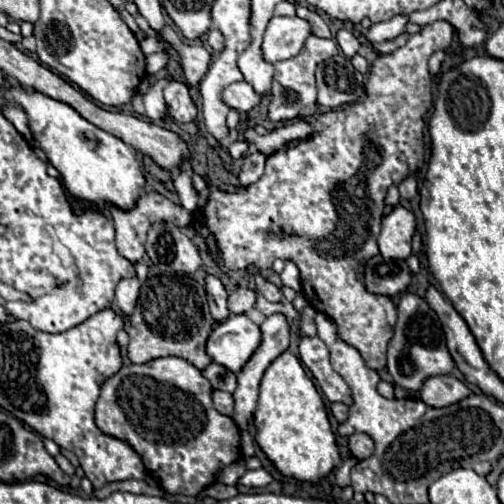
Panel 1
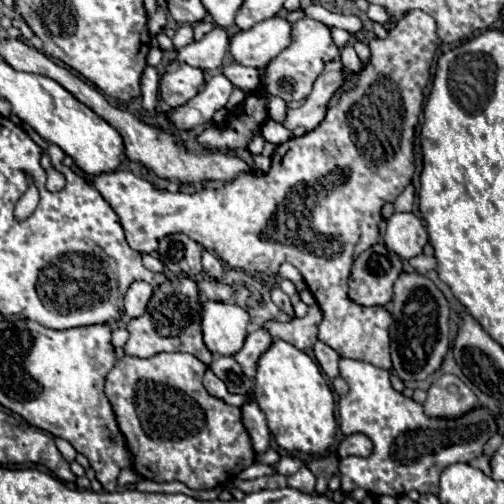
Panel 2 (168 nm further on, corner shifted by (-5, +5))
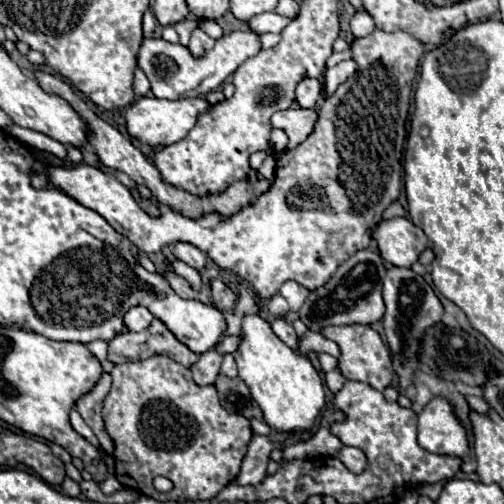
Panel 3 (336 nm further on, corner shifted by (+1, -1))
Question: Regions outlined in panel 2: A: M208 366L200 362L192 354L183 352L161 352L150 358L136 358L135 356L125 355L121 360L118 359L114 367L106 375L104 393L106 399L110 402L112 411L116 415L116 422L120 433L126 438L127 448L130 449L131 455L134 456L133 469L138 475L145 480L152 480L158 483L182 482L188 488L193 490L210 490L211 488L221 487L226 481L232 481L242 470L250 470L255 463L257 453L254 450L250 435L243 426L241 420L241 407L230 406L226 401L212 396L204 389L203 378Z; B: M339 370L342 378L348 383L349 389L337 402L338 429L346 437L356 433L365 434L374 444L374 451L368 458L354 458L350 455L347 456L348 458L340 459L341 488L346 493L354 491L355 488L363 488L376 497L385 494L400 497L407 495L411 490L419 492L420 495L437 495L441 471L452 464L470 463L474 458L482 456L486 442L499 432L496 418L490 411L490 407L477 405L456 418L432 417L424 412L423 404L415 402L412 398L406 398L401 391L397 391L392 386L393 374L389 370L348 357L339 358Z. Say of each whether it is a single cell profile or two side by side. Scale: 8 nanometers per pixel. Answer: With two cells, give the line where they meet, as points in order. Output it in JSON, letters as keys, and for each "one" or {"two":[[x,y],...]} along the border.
{"A":"one","B":"one"}

